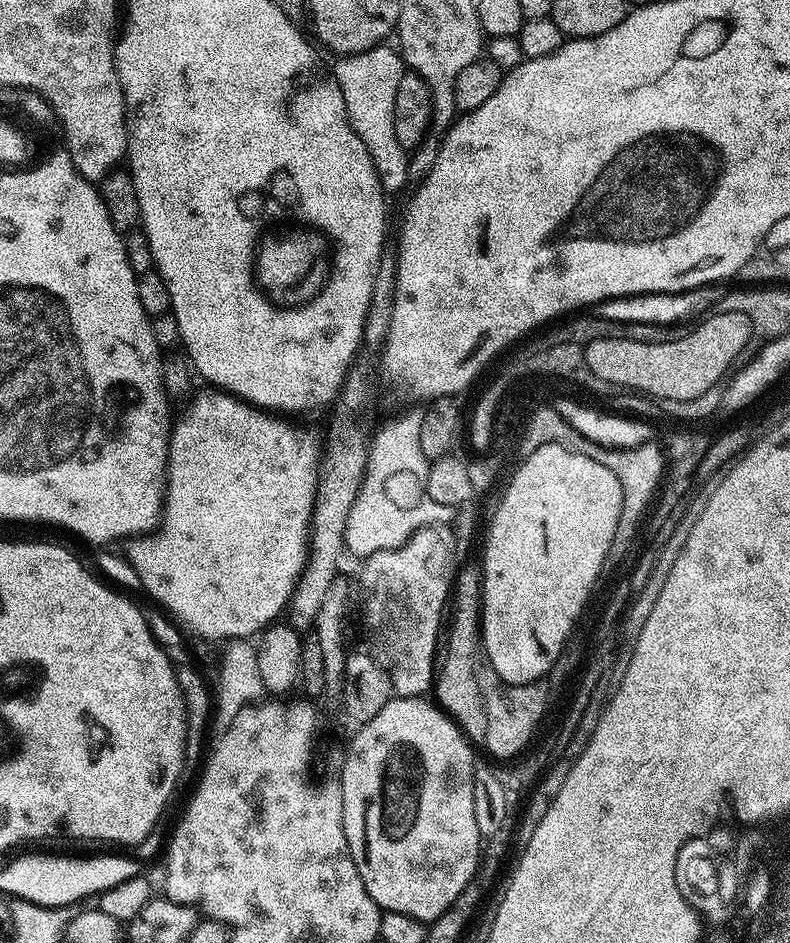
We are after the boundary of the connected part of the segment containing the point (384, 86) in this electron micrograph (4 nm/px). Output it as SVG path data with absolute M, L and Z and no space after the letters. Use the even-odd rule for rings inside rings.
M381 42L365 52L337 59L334 75L346 102L350 126L354 126L366 150L370 150L370 158L374 158L374 170L378 170L378 178L385 193L392 194L402 191L404 183L409 183L410 152L402 146L402 142L398 142L394 134L394 97L398 94L398 82L402 82L406 65L400 59L399 51L388 46Z

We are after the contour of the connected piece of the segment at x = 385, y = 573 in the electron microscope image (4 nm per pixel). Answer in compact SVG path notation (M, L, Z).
M431 524L426 528L420 528L401 548L370 554L363 564L360 584L364 587L364 636L368 639L367 651L386 670L386 674L390 674L397 697L423 697L427 693L424 691L427 688L429 691L434 684L434 665L438 660L436 639L439 636L441 639L442 636L440 619L443 616L445 619L446 605L449 603L458 571L458 557L452 529L448 524Z

